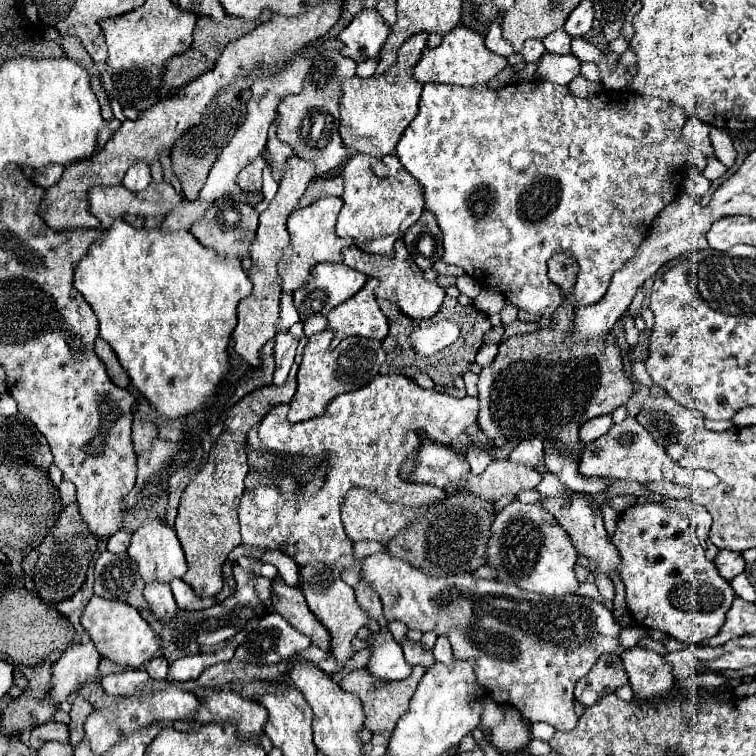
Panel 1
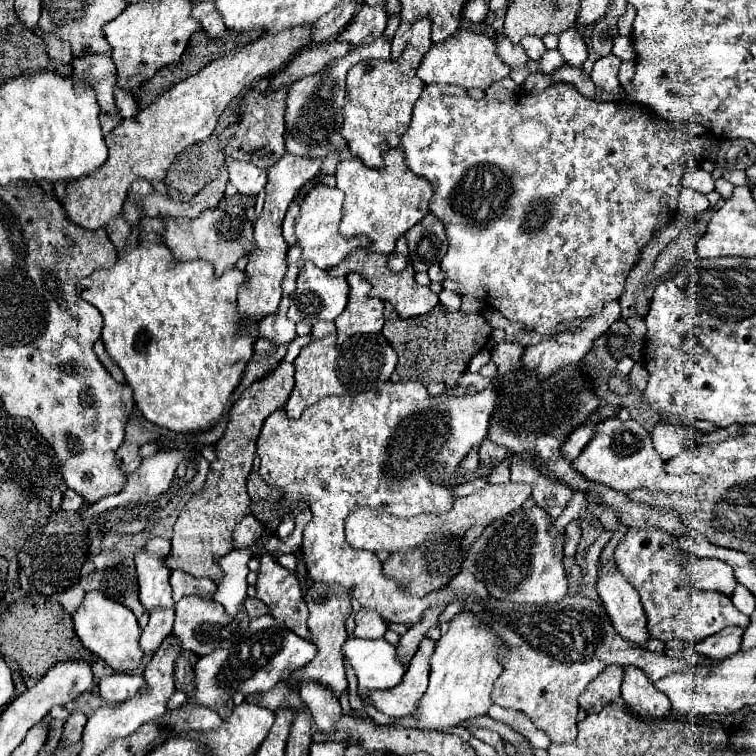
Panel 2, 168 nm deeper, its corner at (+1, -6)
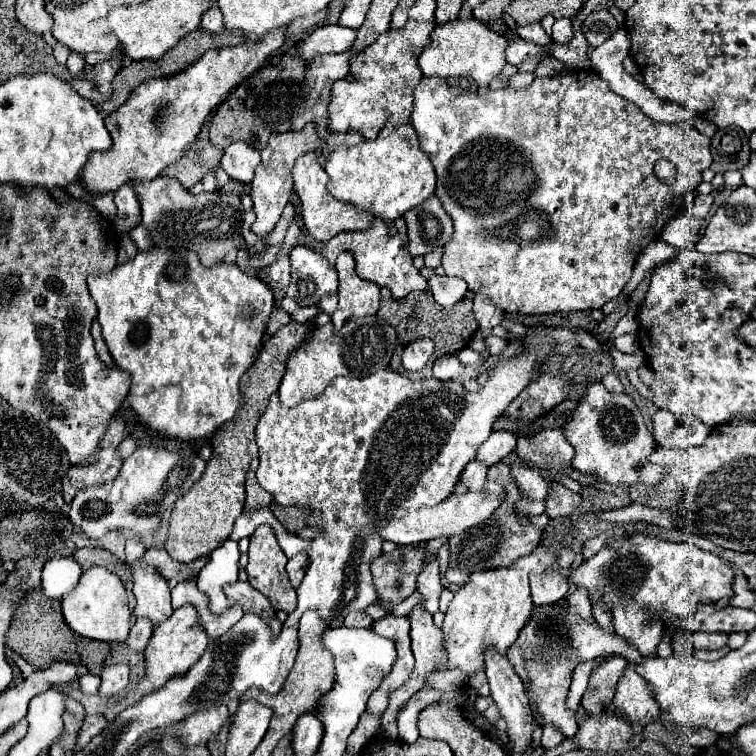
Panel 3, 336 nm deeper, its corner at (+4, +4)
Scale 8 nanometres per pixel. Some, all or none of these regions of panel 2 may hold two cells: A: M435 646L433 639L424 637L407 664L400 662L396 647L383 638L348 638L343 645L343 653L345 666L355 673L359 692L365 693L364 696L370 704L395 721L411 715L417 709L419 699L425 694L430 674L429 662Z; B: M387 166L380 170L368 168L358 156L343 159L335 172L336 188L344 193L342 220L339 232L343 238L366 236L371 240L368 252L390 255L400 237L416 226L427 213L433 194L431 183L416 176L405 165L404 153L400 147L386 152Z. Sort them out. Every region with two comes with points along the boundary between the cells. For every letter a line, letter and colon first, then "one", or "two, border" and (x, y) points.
A: two, border (407, 664), (401, 680), (395, 686), (386, 690), (373, 689), (364, 692)
B: one

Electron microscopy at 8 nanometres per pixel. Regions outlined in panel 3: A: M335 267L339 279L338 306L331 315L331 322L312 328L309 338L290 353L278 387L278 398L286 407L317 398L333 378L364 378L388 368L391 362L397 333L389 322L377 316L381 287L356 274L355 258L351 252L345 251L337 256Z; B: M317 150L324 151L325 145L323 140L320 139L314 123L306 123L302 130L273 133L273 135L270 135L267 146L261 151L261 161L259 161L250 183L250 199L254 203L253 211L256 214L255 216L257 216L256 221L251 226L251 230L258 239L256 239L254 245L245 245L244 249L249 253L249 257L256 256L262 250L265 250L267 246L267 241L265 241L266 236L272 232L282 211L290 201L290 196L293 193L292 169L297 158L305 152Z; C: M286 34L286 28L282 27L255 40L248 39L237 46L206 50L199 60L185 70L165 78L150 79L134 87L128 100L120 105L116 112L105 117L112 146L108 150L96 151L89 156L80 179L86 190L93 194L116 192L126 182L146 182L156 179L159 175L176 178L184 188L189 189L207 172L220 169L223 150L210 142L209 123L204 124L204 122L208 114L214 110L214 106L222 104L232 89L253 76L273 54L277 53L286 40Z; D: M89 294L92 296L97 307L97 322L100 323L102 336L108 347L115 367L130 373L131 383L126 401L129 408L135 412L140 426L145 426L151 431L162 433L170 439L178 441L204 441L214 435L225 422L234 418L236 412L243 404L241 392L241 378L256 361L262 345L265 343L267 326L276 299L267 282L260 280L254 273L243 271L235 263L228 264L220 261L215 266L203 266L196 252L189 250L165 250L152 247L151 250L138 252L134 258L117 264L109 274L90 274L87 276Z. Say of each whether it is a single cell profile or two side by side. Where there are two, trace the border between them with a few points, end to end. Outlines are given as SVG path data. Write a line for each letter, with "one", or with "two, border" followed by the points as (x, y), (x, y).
A: two, border (376, 315), (365, 315), (348, 319), (339, 330), (333, 327), (331, 321)
B: one
C: two, border (203, 123), (197, 135), (181, 156), (167, 166), (161, 174)
D: one

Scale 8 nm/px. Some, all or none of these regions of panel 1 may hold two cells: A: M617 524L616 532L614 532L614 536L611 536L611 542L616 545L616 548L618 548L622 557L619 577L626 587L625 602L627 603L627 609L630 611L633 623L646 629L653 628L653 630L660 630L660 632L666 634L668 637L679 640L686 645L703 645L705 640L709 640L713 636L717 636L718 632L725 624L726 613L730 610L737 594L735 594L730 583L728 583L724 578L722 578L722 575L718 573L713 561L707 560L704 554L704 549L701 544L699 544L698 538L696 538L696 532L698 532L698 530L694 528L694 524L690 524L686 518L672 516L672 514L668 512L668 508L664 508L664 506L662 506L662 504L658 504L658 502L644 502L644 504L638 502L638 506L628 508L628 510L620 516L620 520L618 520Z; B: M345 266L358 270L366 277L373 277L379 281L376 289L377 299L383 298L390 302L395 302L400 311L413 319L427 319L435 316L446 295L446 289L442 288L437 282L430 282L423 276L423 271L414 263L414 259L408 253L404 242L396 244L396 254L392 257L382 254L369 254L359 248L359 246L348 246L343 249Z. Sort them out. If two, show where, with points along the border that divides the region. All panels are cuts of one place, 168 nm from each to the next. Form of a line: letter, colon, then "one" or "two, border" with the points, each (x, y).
A: one
B: one

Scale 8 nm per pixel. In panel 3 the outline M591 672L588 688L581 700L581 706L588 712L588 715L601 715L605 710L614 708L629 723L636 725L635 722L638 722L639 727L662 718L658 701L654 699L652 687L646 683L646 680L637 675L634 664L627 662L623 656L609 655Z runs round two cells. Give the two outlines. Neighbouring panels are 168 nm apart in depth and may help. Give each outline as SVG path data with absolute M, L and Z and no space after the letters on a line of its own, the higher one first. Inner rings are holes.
M609 655L591 671L588 688L581 700L581 706L588 715L601 715L605 710L612 708L617 682L628 664L623 656Z
M633 663L628 664L617 682L612 708L621 713L629 723L636 725L635 722L638 722L639 727L662 718L652 687L637 675Z

